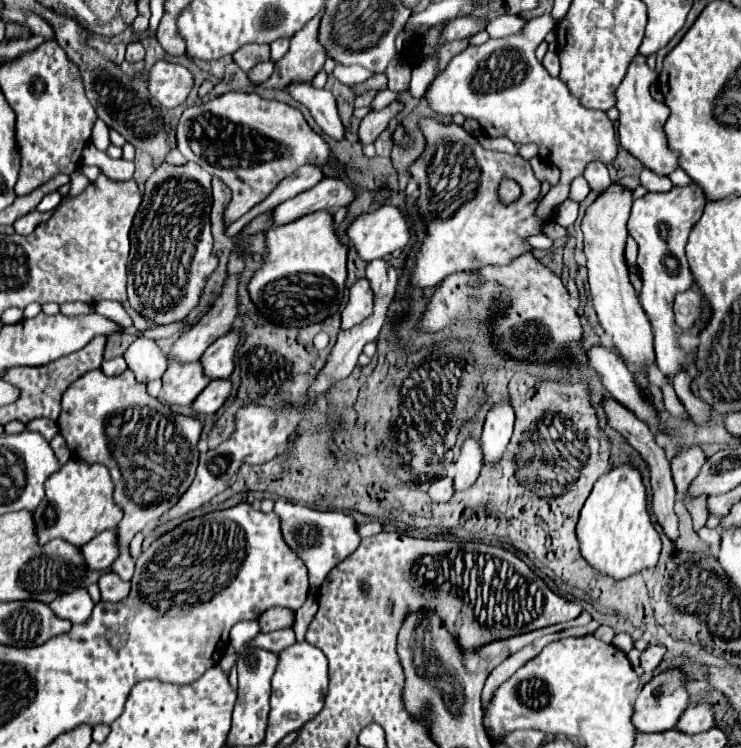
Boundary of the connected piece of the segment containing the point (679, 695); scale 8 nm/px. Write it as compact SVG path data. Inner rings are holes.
M670 670L642 688L632 714L636 732L666 732L674 728L680 714L690 706L684 682L686 678L680 672Z

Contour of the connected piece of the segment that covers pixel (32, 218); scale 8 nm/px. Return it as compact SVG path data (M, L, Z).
M53 209L52 212L28 212L26 216L22 216L22 218L18 218L16 222L14 222L14 228L16 228L16 232L18 234L22 234L22 236L28 236L28 234L32 234L40 224L44 224L46 220L50 220L52 218L52 214L54 214L56 209Z

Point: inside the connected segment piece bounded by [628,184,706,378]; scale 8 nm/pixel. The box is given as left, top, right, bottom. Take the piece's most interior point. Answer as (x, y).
(660, 221)

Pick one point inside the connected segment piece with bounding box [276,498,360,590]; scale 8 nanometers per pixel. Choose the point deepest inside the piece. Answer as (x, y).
(322, 539)

